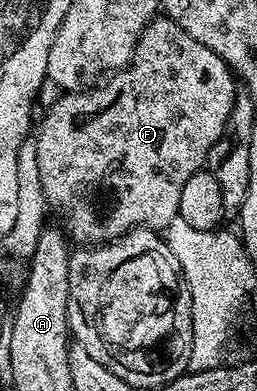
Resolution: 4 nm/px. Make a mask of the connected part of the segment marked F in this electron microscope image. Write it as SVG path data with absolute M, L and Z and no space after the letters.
M167 17L148 22L127 67L104 81L101 87L61 94L57 103L43 112L44 120L39 120L34 135L45 201L76 245L110 243L135 227L167 228L168 222L179 216L186 181L207 164L210 149L222 137L238 94L237 76L226 60Z

